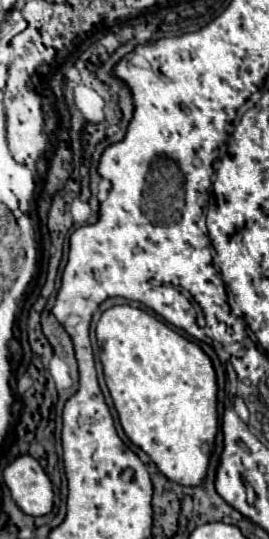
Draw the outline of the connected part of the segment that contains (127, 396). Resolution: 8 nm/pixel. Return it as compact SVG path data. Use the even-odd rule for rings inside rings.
M113 305L103 311L97 323L97 341L103 343L99 359L125 435L151 457L169 481L191 487L199 485L205 477L211 443L217 433L217 381L211 359L199 345L187 341L147 311L131 305Z

